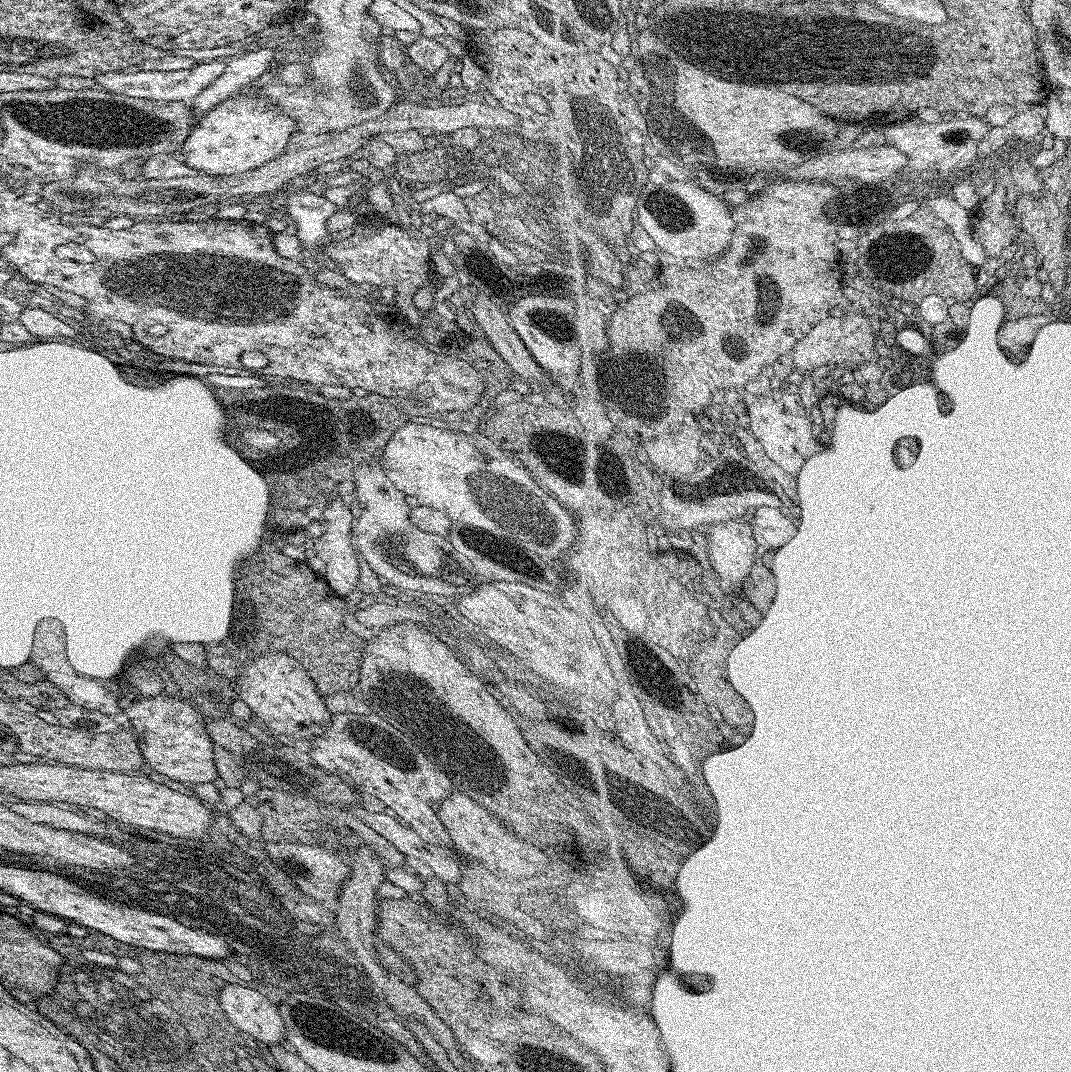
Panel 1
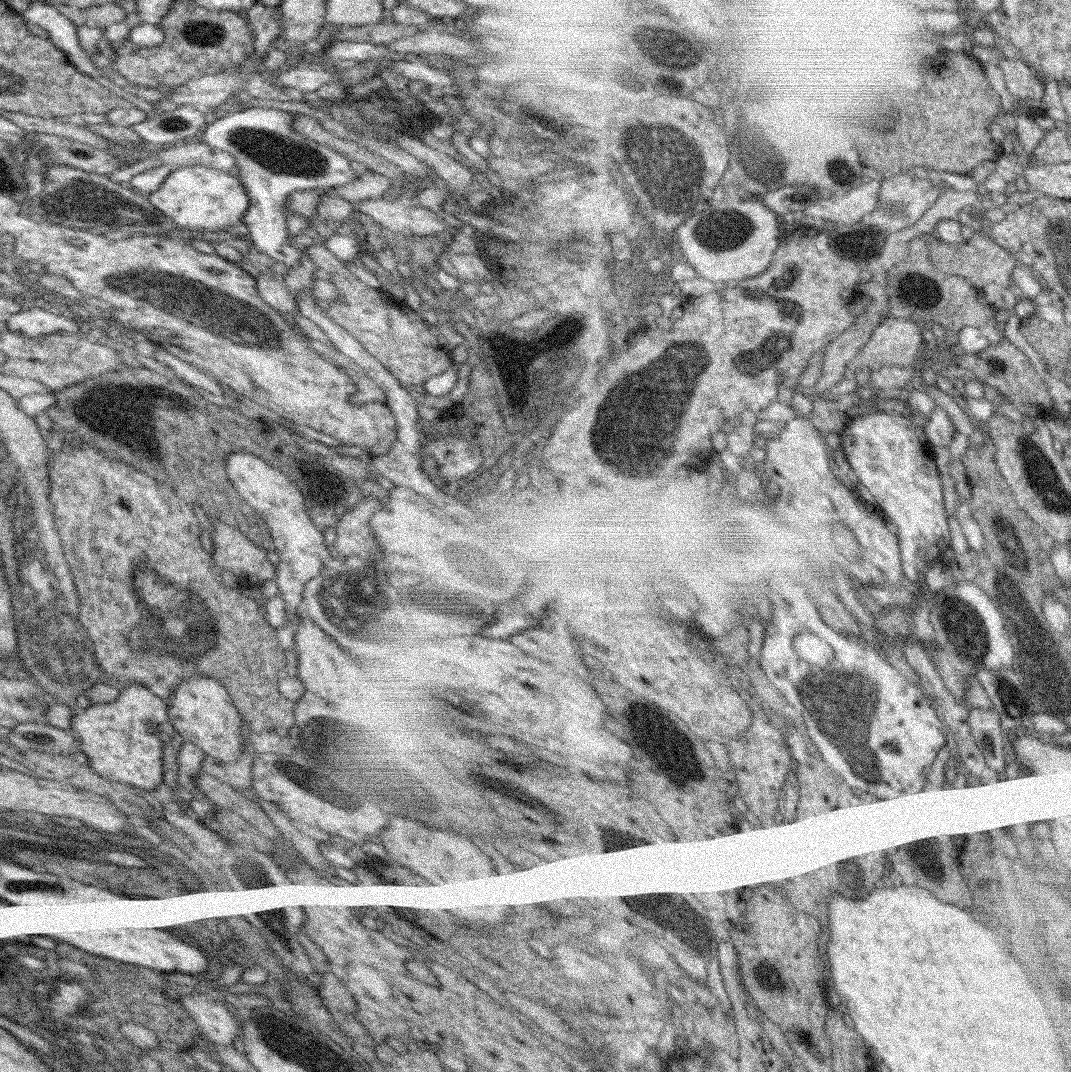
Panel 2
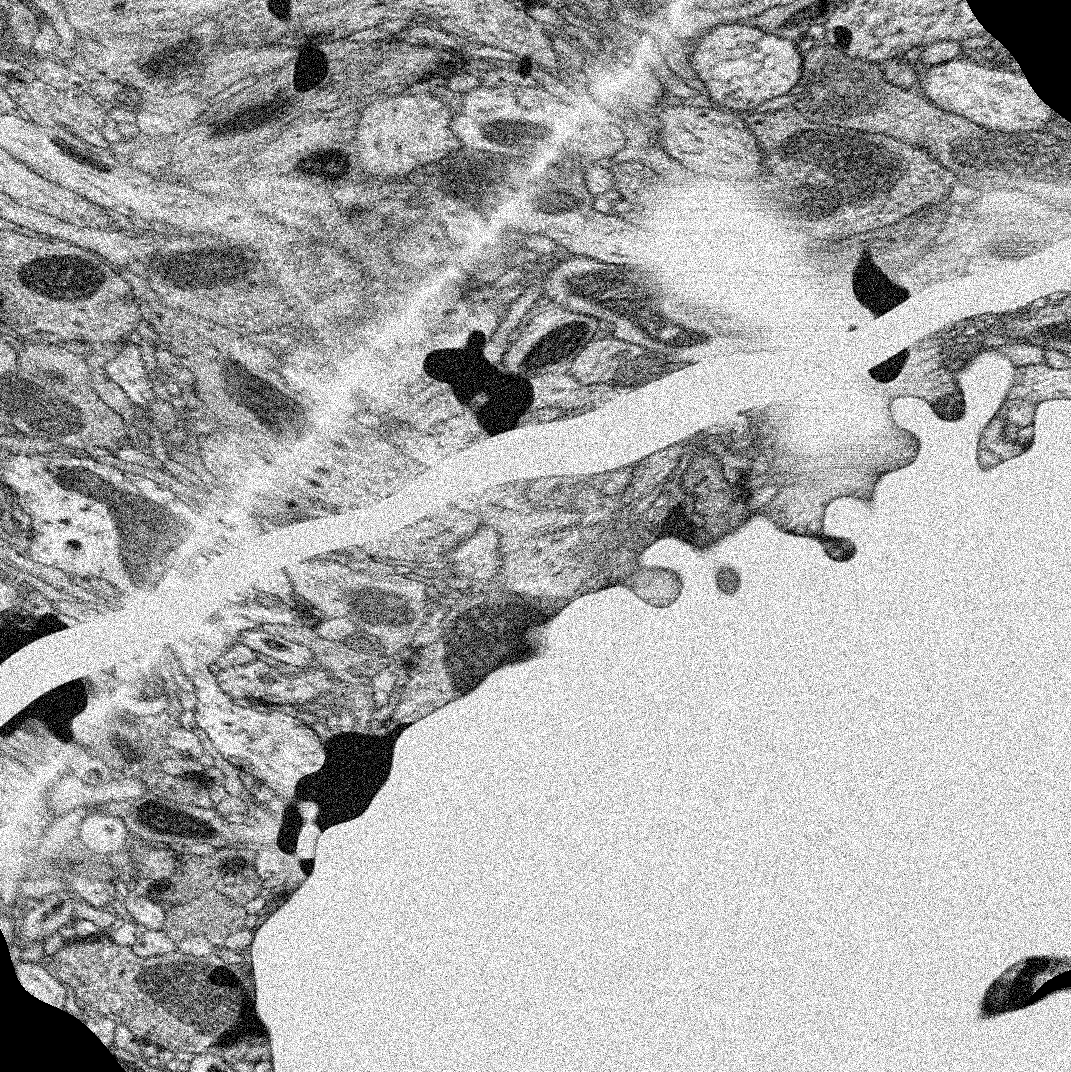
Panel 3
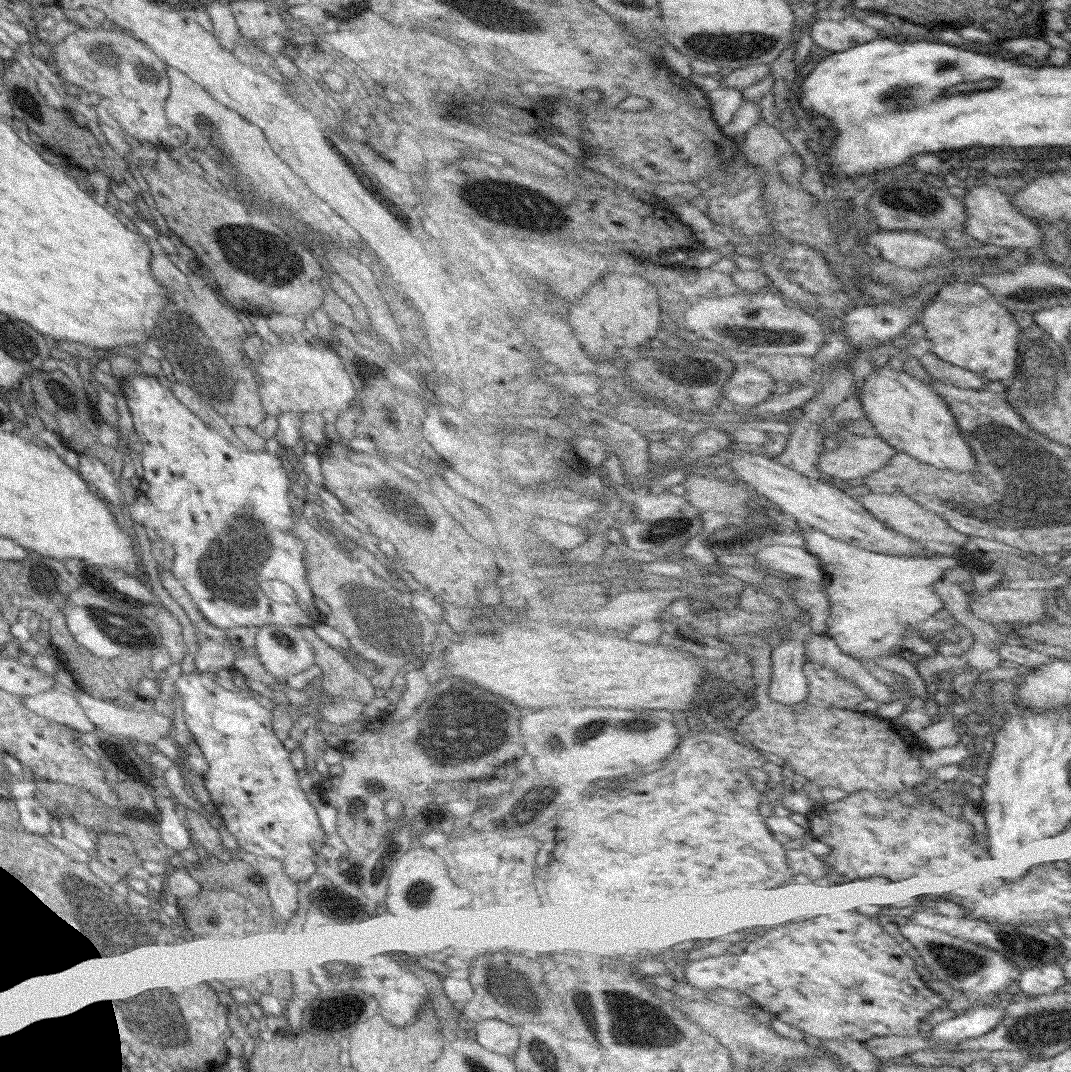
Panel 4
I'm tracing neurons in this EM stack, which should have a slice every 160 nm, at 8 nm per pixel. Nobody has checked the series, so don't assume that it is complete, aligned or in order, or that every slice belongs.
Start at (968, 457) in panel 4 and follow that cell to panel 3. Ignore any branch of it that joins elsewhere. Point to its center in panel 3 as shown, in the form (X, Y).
(709, 143)

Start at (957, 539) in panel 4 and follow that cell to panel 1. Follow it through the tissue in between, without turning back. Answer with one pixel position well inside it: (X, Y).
(284, 521)

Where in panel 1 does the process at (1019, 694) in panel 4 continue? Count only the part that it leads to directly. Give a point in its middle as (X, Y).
(234, 138)

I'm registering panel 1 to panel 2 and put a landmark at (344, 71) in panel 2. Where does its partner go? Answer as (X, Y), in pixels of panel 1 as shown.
(394, 7)

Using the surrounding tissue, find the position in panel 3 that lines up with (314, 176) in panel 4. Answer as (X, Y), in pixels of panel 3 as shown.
(75, 193)

